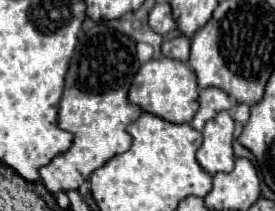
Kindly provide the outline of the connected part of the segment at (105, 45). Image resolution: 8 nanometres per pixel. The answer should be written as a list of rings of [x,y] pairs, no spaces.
[[[99,22],[91,30],[79,32],[79,42],[65,78],[65,90],[59,104],[59,126],[75,134],[73,146],[55,156],[39,170],[45,188],[55,194],[59,190],[77,190],[93,170],[101,168],[109,158],[129,150],[131,134],[127,126],[141,116],[141,106],[129,102],[129,86],[141,68],[135,42],[123,32]]]

